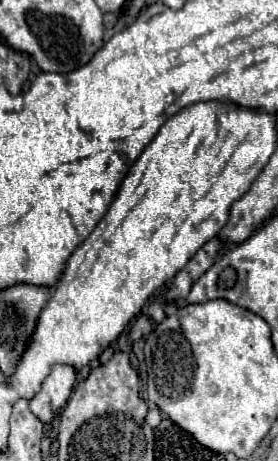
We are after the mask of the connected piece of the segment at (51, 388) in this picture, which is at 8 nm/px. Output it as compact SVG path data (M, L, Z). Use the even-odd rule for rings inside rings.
M58 364L52 368L52 372L44 378L42 388L34 394L30 400L30 410L46 424L46 428L52 426L54 412L60 410L76 384L76 368L68 364Z

